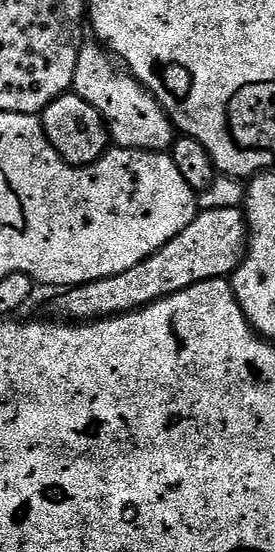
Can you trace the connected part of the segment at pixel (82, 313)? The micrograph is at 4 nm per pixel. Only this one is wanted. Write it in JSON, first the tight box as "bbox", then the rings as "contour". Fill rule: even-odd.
{"bbox":[52,206,248,324],"contour":[[[216,206],[213,210],[201,209],[197,213],[196,219],[174,240],[170,240],[158,252],[154,252],[142,264],[134,264],[134,268],[126,268],[126,272],[106,276],[102,280],[87,282],[81,286],[74,286],[65,289],[52,302],[52,310],[57,319],[69,324],[83,324],[86,322],[99,322],[101,318],[114,318],[117,314],[128,314],[131,310],[140,310],[152,302],[158,301],[171,294],[177,294],[183,290],[188,290],[191,286],[207,284],[215,278],[228,278],[235,274],[240,267],[240,262],[244,258],[244,252],[248,244],[248,224],[244,221],[243,209],[232,206]]]}

